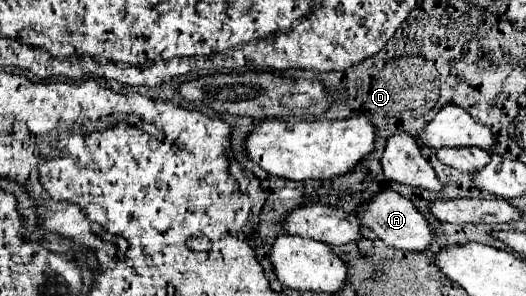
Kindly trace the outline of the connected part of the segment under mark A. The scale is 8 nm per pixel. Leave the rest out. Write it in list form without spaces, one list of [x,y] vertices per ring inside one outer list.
[[[382,191],[380,195],[376,195],[370,203],[366,205],[360,205],[358,209],[358,219],[362,223],[362,227],[370,227],[378,233],[378,237],[386,243],[386,245],[392,245],[392,247],[398,247],[398,249],[404,249],[404,251],[416,251],[416,253],[422,253],[430,247],[432,239],[434,239],[434,231],[430,229],[430,223],[426,221],[426,217],[416,209],[416,205],[394,193],[394,191]]]

